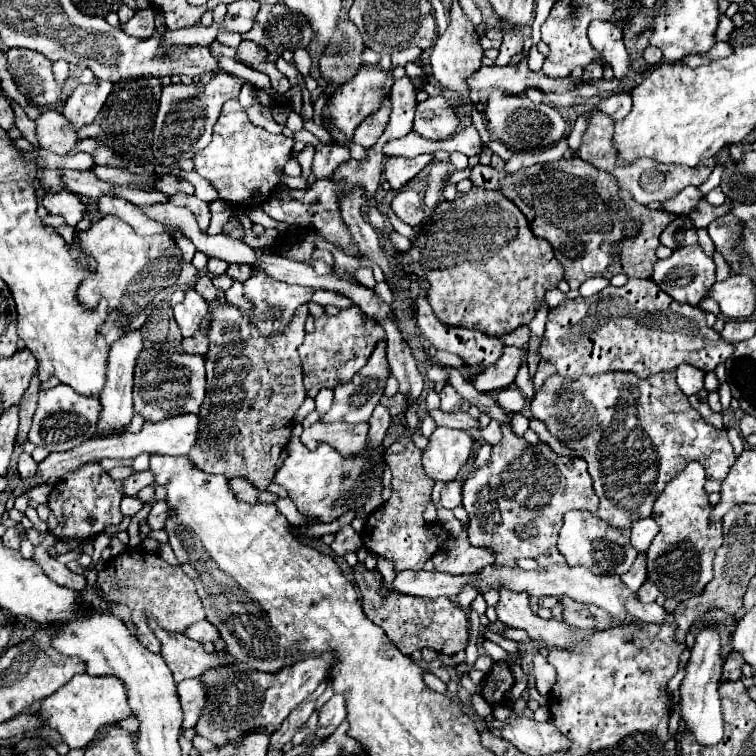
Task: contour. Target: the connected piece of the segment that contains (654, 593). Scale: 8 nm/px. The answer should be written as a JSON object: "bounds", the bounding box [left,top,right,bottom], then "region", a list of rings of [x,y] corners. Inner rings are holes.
{"bounds":[637,580,659,604],"region":[[[649,580],[637,590],[637,598],[639,598],[643,604],[647,604],[647,602],[655,602],[657,596],[659,596],[659,590],[657,590],[657,586],[655,586],[653,582],[649,582]]]}

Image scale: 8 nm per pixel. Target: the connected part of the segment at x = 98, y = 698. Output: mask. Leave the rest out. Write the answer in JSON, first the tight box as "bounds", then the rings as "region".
{"bounds":[41,674,131,748],"region":[[[75,674],[63,688],[59,688],[51,696],[47,696],[41,702],[41,712],[43,712],[41,716],[45,718],[45,726],[55,728],[63,736],[63,742],[69,744],[69,748],[83,748],[91,740],[91,736],[97,734],[97,730],[103,724],[119,722],[119,720],[131,716],[131,708],[127,704],[127,688],[123,688],[123,680],[119,680],[115,676],[89,676],[89,674]]]}

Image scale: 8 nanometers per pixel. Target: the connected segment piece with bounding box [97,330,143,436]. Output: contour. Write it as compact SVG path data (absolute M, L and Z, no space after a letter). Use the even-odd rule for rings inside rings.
M131 330L125 332L109 352L109 366L107 366L107 384L99 396L101 400L101 414L99 414L99 426L97 432L103 436L123 430L131 418L133 418L133 374L135 374L135 360L139 358L139 352L143 350L143 340L141 340L141 330Z

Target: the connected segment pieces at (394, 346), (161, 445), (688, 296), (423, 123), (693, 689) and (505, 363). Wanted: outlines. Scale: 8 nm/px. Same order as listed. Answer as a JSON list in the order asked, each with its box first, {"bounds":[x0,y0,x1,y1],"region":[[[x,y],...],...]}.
[{"bounds":[377,318,423,402],"region":[[[383,318],[377,324],[381,324],[387,334],[387,358],[389,358],[391,374],[399,382],[399,392],[403,392],[409,398],[409,402],[417,400],[423,390],[423,376],[417,368],[417,362],[413,358],[407,340],[403,338],[393,318]]]},{"bounds":[117,414,199,458],"region":[[[181,414],[161,422],[145,422],[137,434],[121,434],[117,444],[119,458],[135,458],[142,453],[189,454],[199,432],[199,416]]]},{"bounds":[653,244,715,304],"region":[[[699,244],[685,246],[675,250],[667,260],[659,260],[653,270],[653,282],[667,292],[677,302],[697,304],[701,298],[705,298],[705,292],[715,284],[715,262],[711,256],[707,256]]]},{"bounds":[413,96,457,140],"region":[[[433,96],[417,104],[413,130],[419,136],[429,140],[441,140],[449,134],[455,134],[455,128],[457,128],[457,120],[455,120],[453,104],[443,96]]]},{"bounds":[681,626,725,744],"region":[[[705,626],[695,640],[691,658],[687,664],[687,676],[681,682],[681,712],[685,726],[693,732],[699,744],[717,744],[723,738],[723,718],[717,686],[721,680],[721,668],[725,664],[725,654],[721,648],[721,636],[717,626]]]},{"bounds":[473,346,527,392],"region":[[[511,346],[503,348],[503,356],[495,364],[487,366],[481,374],[477,374],[473,386],[479,392],[493,392],[511,386],[515,382],[517,370],[523,364],[525,354],[527,354],[525,348],[511,348]]]}]

